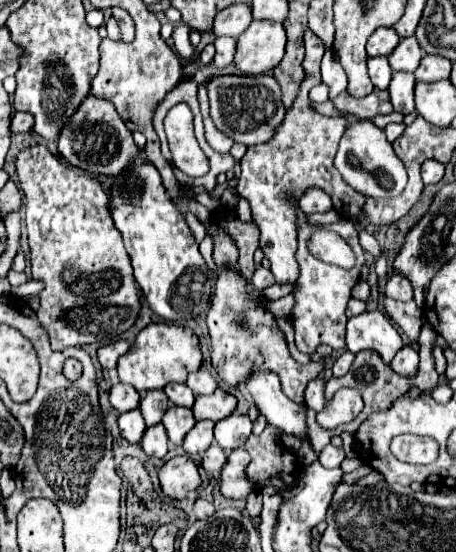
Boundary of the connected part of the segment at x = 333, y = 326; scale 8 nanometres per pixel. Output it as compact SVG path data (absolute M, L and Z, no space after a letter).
M297 210L299 250L297 250L295 258L297 258L297 264L299 264L299 278L295 280L295 290L291 292L291 296L295 298L295 304L293 304L293 310L291 310L291 316L293 316L291 324L295 328L295 346L297 346L299 352L305 352L305 354L313 354L319 344L329 344L335 350L345 348L345 322L347 322L345 306L351 298L351 288L357 284L361 268L365 264L365 252L359 244L355 224L351 224L349 220L339 220L335 224L329 224L327 228L337 232L355 250L357 264L351 270L343 270L339 266L325 264L325 262L317 260L307 248L307 242L311 238L311 234L317 230L317 226L305 224L305 214Z

